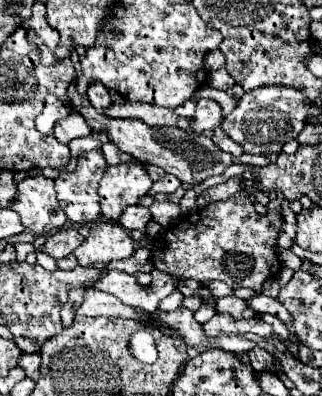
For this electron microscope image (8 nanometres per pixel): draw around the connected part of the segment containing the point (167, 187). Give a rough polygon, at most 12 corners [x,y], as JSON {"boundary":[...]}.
{"boundary":[[165,174],[151,186],[151,196],[173,194],[181,186],[179,178]]}

